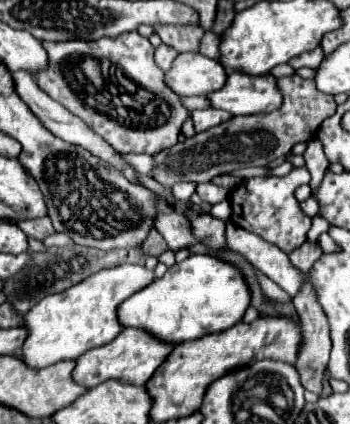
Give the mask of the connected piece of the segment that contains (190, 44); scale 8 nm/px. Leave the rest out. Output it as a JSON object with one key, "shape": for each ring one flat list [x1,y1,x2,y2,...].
{"shape":[[156,25,154,31,160,35,162,43,174,47,176,51,198,51,204,29,200,25]]}

